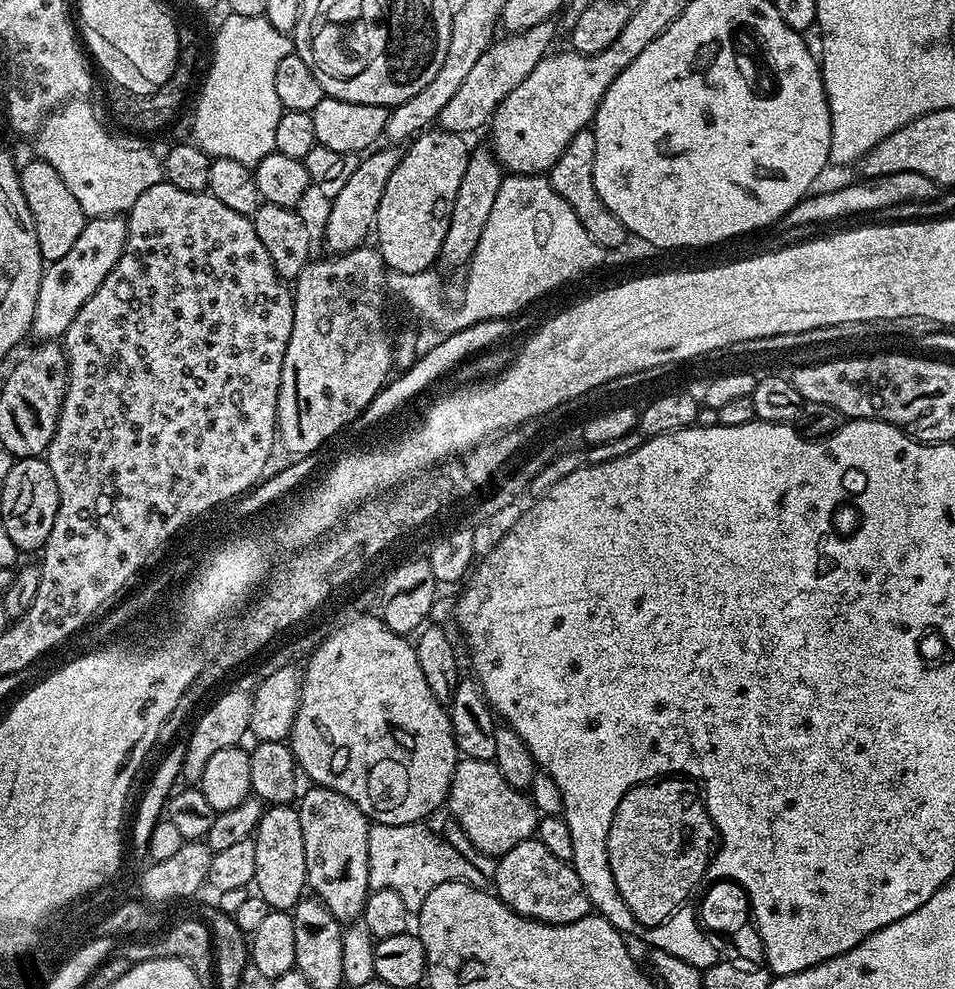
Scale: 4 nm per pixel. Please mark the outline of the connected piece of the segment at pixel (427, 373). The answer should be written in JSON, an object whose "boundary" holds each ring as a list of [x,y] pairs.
{"boundary":[[[504,318],[483,320],[477,324],[471,324],[469,328],[462,328],[445,335],[443,337],[445,340],[438,341],[429,352],[421,351],[409,368],[405,368],[396,374],[400,376],[393,375],[388,383],[380,389],[380,393],[366,405],[358,417],[359,423],[376,424],[379,420],[386,419],[391,412],[398,411],[407,400],[414,399],[423,388],[430,387],[443,372],[448,372],[455,364],[462,363],[471,352],[480,352],[483,348],[490,347],[495,340],[502,339],[508,332],[508,323],[509,321]]]}

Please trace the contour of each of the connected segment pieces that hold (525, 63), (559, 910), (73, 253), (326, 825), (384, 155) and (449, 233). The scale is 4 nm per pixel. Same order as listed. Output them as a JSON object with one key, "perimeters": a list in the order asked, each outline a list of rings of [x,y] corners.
{"perimeters":[[[[552,20],[538,22],[538,26],[530,26],[525,32],[514,32],[505,35],[505,40],[497,39],[478,58],[478,63],[470,69],[462,86],[454,93],[454,98],[446,102],[438,124],[443,131],[469,134],[487,125],[496,113],[496,107],[517,88],[526,78],[530,78],[530,70],[542,62],[542,58],[553,51],[552,43],[556,40],[556,28]]],[[[535,838],[514,846],[514,850],[496,860],[494,892],[518,914],[547,924],[578,922],[590,912],[588,895],[575,868],[567,860],[554,858],[554,854]]],[[[123,215],[93,216],[85,223],[82,234],[78,234],[78,239],[74,241],[74,246],[70,246],[69,252],[45,267],[32,319],[31,335],[37,336],[37,341],[52,342],[63,337],[70,322],[74,322],[74,314],[82,310],[86,298],[90,298],[90,294],[102,286],[106,274],[110,274],[118,262],[124,252],[127,237],[128,222]]],[[[309,787],[309,792],[299,797],[298,811],[302,822],[302,847],[306,850],[307,887],[341,922],[359,921],[364,915],[366,898],[370,891],[368,875],[367,816],[342,794],[329,788]]],[[[377,147],[361,158],[358,162],[358,170],[354,170],[354,174],[350,174],[346,186],[342,186],[342,190],[338,190],[338,194],[331,197],[330,216],[326,220],[322,237],[322,244],[329,248],[327,250],[329,253],[349,252],[361,247],[367,241],[364,240],[367,236],[369,239],[378,214],[378,202],[382,202],[386,182],[390,182],[390,174],[394,174],[402,155],[401,149],[396,149],[399,147],[384,147],[388,148]]],[[[473,147],[468,153],[466,174],[462,174],[462,183],[458,186],[458,198],[454,198],[454,210],[450,214],[450,226],[446,230],[446,238],[440,247],[439,259],[445,260],[450,267],[467,265],[472,259],[474,250],[482,238],[482,230],[486,230],[486,222],[490,218],[490,210],[494,207],[494,198],[498,198],[498,190],[502,186],[505,173],[496,161],[491,147]]]]}

